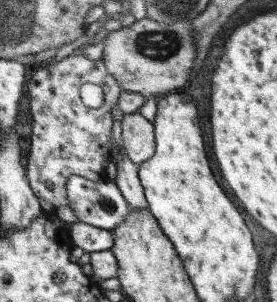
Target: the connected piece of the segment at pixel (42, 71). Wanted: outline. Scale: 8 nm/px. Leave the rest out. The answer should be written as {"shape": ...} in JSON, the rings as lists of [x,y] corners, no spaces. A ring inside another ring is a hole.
{"shape":[[[85,54],[71,55],[60,62],[52,61],[39,67],[33,71],[27,86],[33,120],[30,155],[26,163],[30,187],[55,210],[69,207],[66,182],[71,175],[92,181],[109,181],[104,174],[104,161],[111,159],[111,110],[118,104],[123,90],[118,87],[102,59],[92,60]],[[84,83],[94,83],[104,89],[104,106],[98,109],[84,107],[80,101],[80,85]]]}

